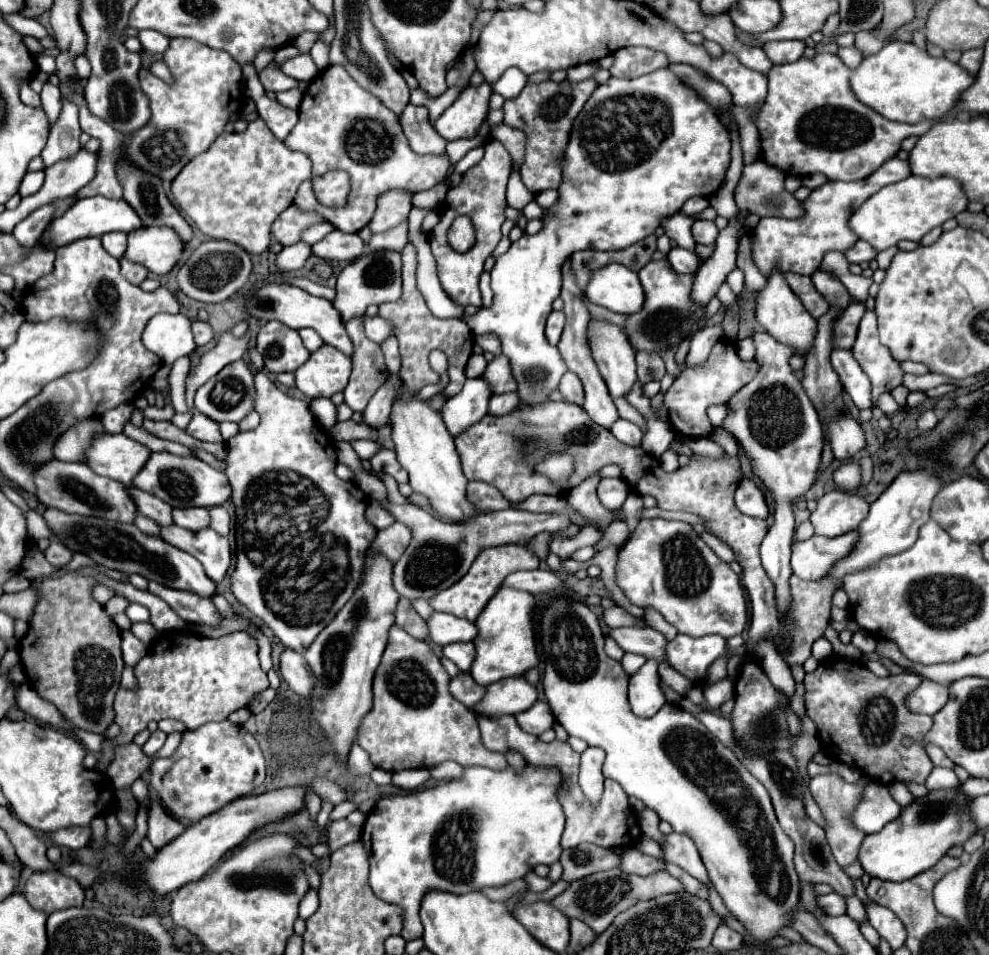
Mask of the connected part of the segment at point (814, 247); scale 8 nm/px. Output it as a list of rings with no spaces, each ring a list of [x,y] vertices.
[[[894,157],[862,181],[850,181],[850,183],[828,181],[826,185],[814,189],[810,197],[804,201],[806,215],[802,219],[762,217],[754,229],[754,243],[752,243],[752,255],[760,273],[768,275],[772,267],[778,265],[784,273],[792,271],[800,275],[812,275],[814,269],[818,269],[818,265],[822,263],[822,257],[826,251],[830,249],[848,251],[858,241],[858,237],[854,237],[854,231],[848,227],[850,215],[858,211],[860,205],[876,191],[880,191],[884,185],[898,183],[910,175],[912,175],[910,163]]]

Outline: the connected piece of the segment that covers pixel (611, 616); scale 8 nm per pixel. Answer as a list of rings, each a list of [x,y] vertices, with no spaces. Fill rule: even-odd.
[[[614,605],[610,609],[604,609],[604,623],[614,629],[614,627],[628,627],[628,625],[646,625],[644,619],[632,617],[626,609]]]

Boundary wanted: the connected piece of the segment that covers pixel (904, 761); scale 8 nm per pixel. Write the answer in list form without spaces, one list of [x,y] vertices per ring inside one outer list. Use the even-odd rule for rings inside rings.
[[[828,659],[818,665],[816,671],[806,673],[806,713],[814,719],[818,727],[818,735],[822,745],[822,751],[840,763],[856,767],[864,777],[874,779],[882,785],[890,785],[894,781],[906,783],[926,783],[926,777],[934,769],[932,761],[928,759],[926,751],[922,749],[920,741],[922,735],[932,727],[930,715],[918,715],[910,713],[906,707],[906,697],[918,689],[922,683],[922,677],[900,673],[900,675],[888,675],[888,677],[876,677],[870,673],[860,661],[848,661],[848,659]],[[904,739],[912,739],[912,745],[904,745]]]

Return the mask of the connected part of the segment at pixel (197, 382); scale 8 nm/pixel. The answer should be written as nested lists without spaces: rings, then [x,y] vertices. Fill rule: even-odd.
[[[226,331],[220,335],[214,349],[206,351],[202,355],[200,365],[188,373],[186,379],[186,403],[192,409],[194,407],[194,393],[196,389],[206,383],[210,377],[214,377],[222,367],[228,363],[234,363],[236,359],[242,359],[242,355],[248,351],[250,345],[250,331],[246,331],[242,337],[234,337],[232,331]]]

